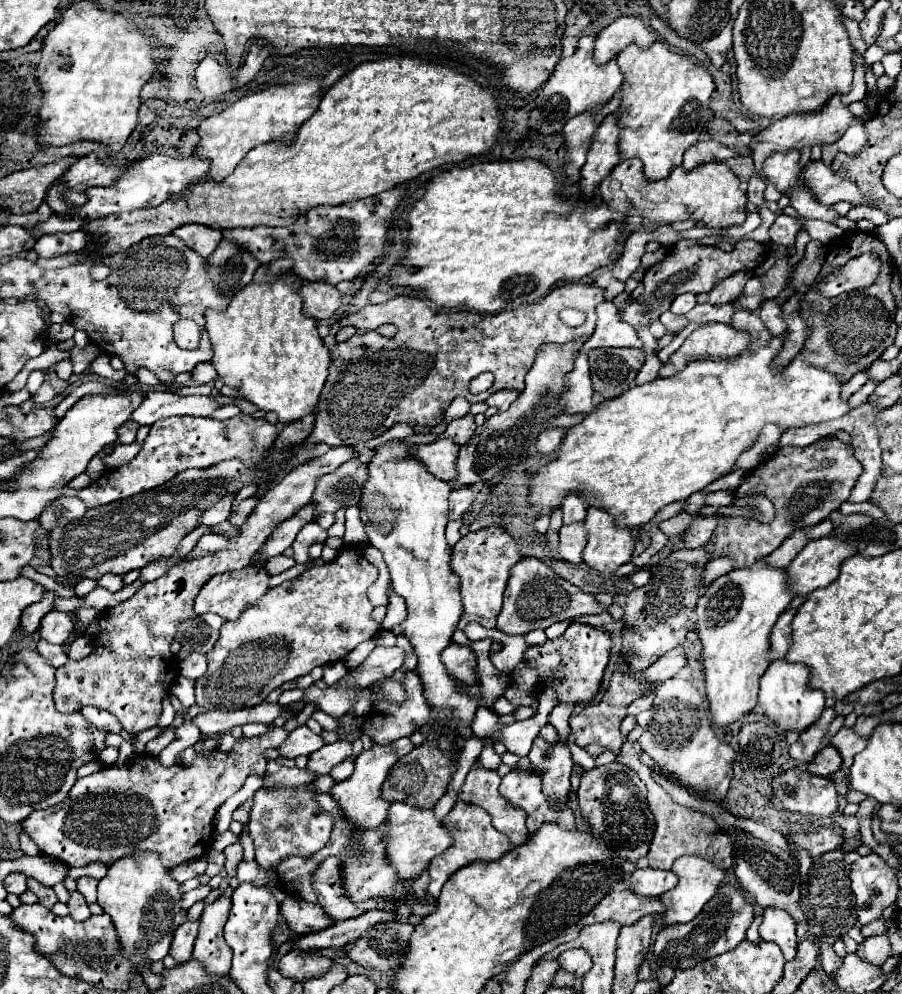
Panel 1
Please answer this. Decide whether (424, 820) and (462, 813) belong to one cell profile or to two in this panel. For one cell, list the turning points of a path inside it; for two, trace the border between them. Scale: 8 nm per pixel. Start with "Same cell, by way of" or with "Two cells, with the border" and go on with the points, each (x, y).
Two cells, with the border (428, 867), (428, 863), (433, 858), (442, 854), (454, 842), (452, 832), (448, 826), (443, 824), (442, 820)

